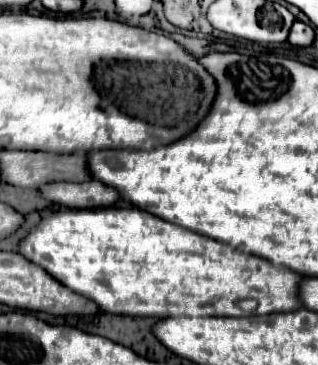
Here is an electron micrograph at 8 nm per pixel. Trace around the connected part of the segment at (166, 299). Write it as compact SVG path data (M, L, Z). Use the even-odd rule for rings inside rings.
M111 206L49 214L17 242L17 252L109 314L155 318L241 316L239 302L247 298L257 300L255 314L301 308L293 302L293 290L297 290L297 278L301 278L293 270L133 208Z

